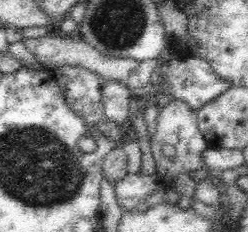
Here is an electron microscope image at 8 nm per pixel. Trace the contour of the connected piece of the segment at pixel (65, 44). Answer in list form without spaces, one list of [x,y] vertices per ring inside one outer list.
[[[56,32],[39,38],[23,39],[23,42],[43,69],[53,70],[61,68],[61,66],[78,66],[85,68],[88,72],[99,74],[106,82],[123,82],[126,84],[129,76],[139,67],[139,61],[133,58],[117,58],[101,54],[76,33],[69,35]]]

